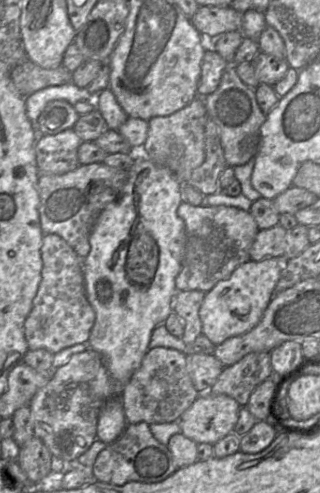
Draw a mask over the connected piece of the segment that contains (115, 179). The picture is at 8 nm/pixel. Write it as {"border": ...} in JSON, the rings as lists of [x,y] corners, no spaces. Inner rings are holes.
{"border":[[[103,162],[79,165],[75,170],[60,175],[40,174],[39,220],[43,233],[60,236],[84,259],[90,251],[89,236],[101,211],[120,197],[127,177],[127,170]]]}

